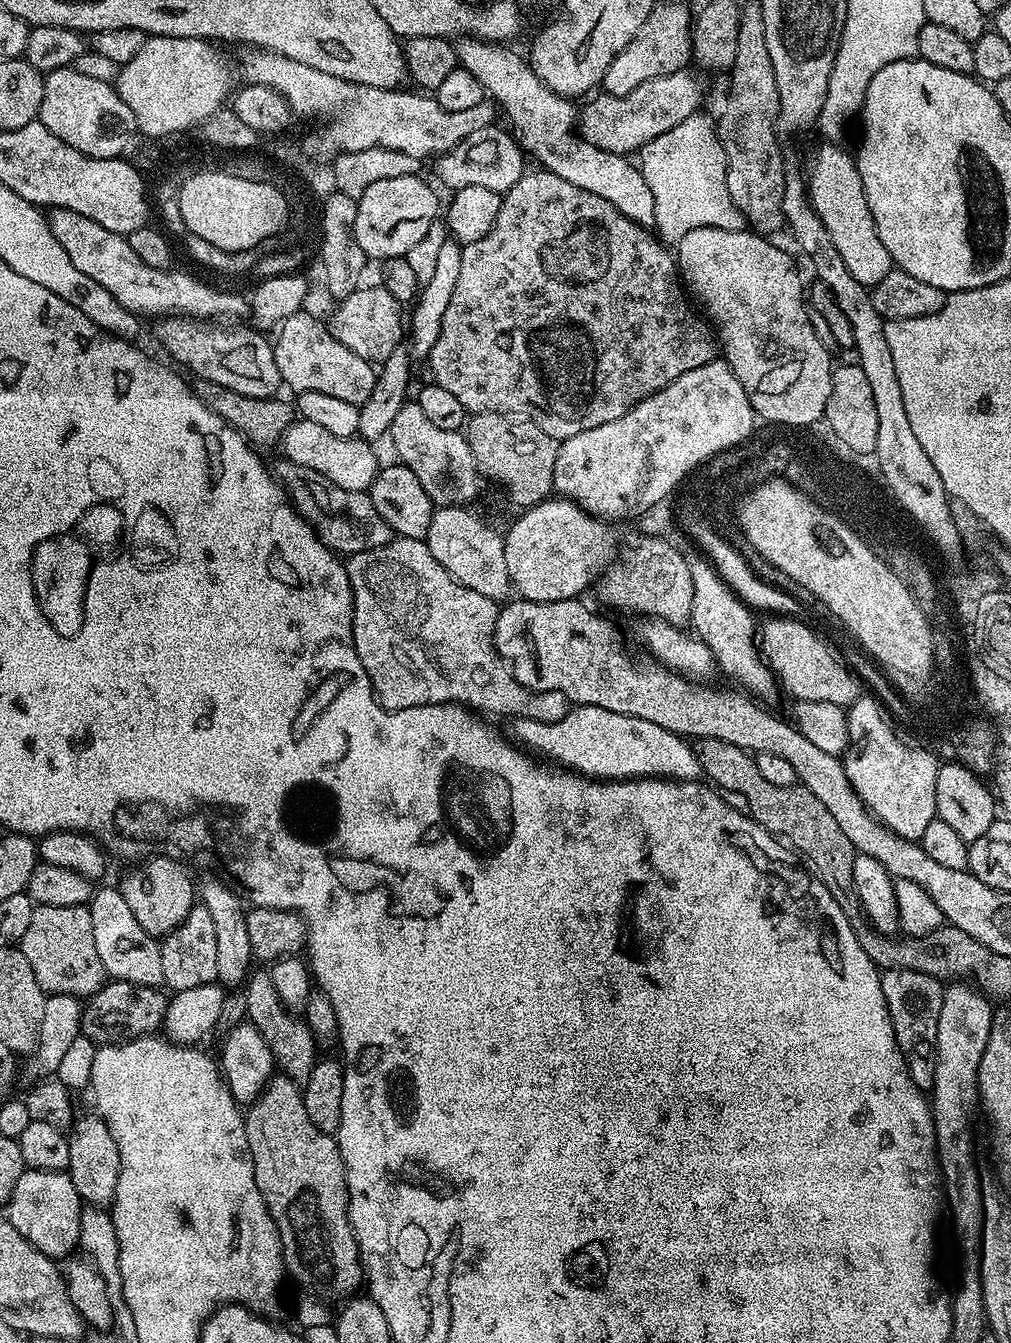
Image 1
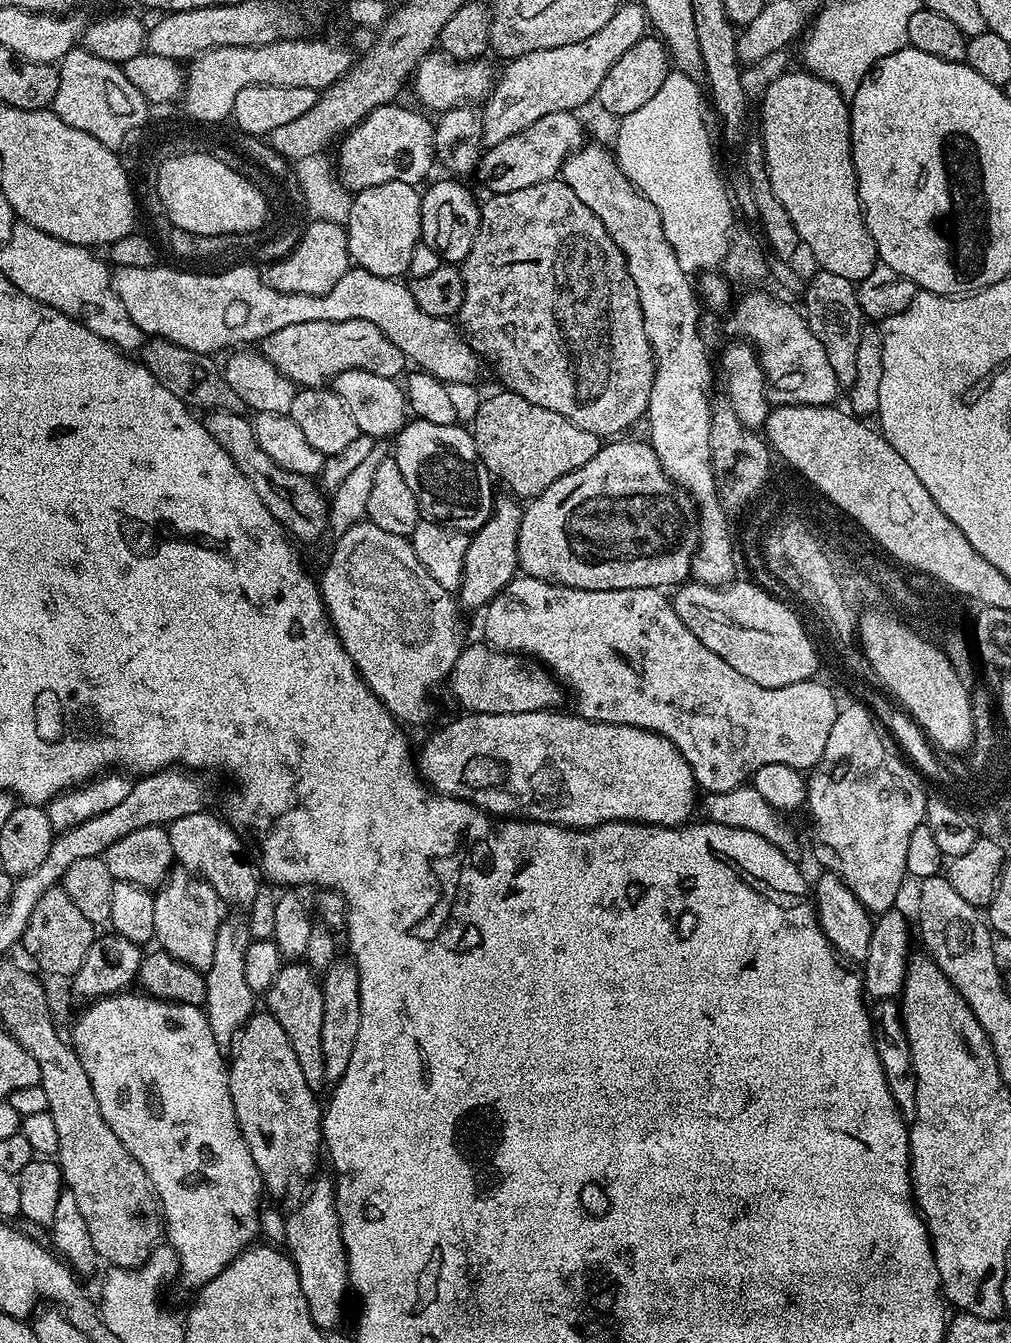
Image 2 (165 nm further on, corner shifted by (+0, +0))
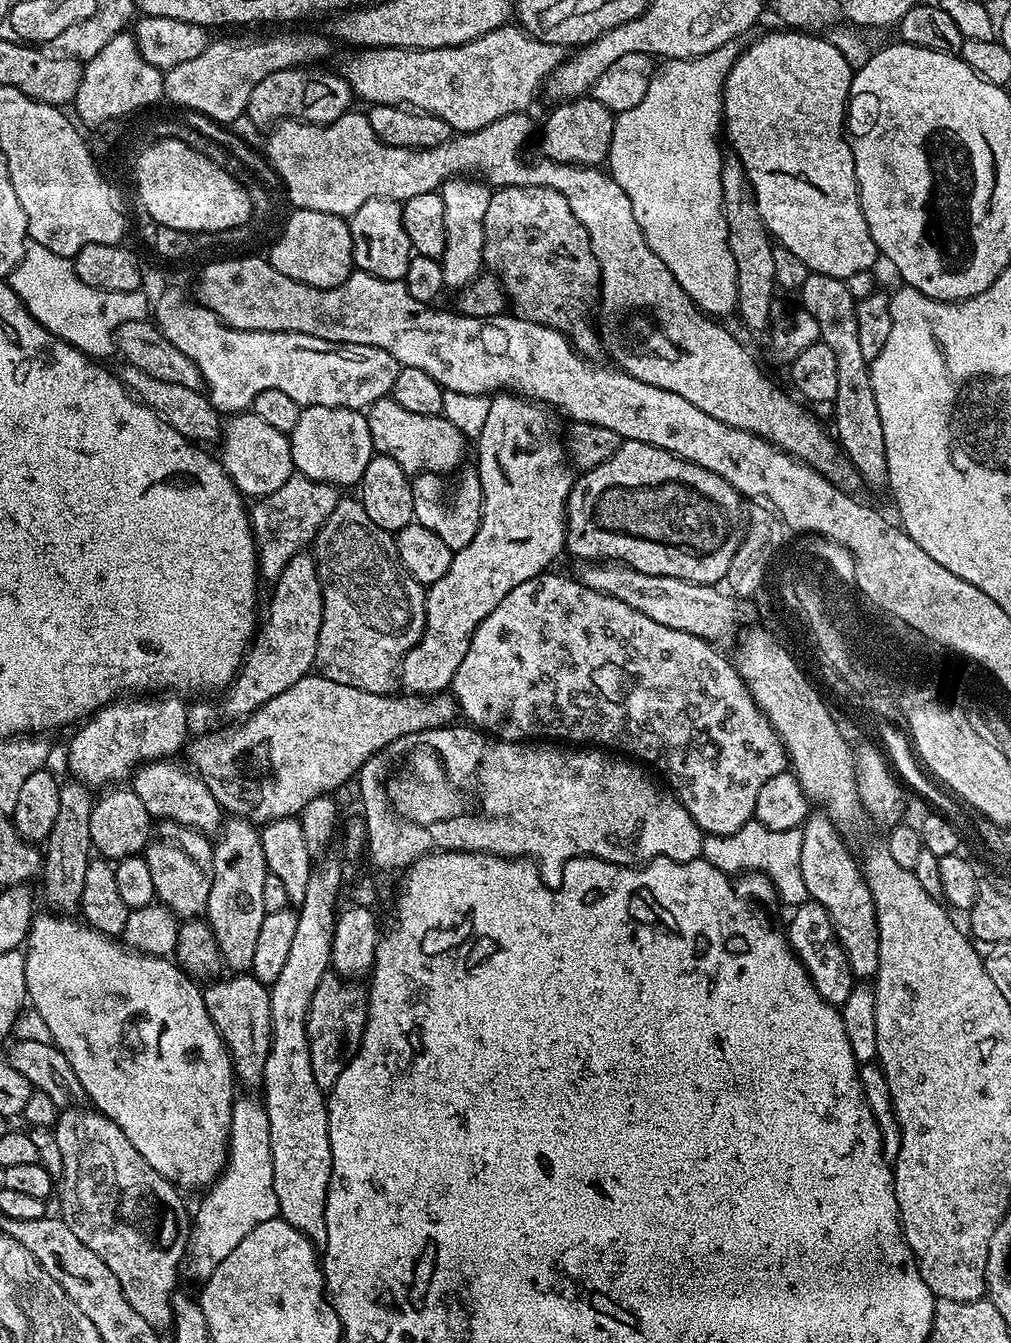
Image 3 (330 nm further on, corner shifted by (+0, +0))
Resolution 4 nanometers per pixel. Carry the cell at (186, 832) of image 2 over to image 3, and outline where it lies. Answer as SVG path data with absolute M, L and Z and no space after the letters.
M179 759L153 760L140 765L130 780L130 787L138 798L142 798L142 806L157 821L173 820L187 828L193 828L205 834L219 833L222 827L222 809L220 803L210 794L206 782L197 776L187 763Z

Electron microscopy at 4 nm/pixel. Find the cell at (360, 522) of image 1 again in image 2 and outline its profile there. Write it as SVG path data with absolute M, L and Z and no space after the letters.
M209 411L206 423L208 433L214 438L214 442L218 442L218 446L222 446L226 454L230 454L234 466L242 470L250 486L254 486L254 494L262 498L266 510L270 510L270 514L279 522L285 533L291 534L299 541L298 539L316 540L320 535L329 531L329 497L325 495L315 479L302 474L294 474L278 466L278 462L274 462L274 458L270 458L270 454L266 454L262 446L258 446L258 438L254 434L247 415L239 416L233 412Z

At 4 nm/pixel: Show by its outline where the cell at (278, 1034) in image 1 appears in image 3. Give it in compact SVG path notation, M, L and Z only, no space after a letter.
M329 971L318 982L314 998L310 998L308 1011L308 1045L310 1046L310 1066L314 1070L314 1082L325 1090L330 1090L334 1082L346 1070L346 1066L360 1049L364 1037L364 1027L368 1021L368 997L359 983L346 981Z

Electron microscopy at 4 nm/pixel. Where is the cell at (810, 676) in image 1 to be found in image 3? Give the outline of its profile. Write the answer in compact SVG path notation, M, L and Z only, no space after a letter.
M584 562L579 567L574 576L582 586L598 590L610 598L618 598L618 602L634 606L638 614L646 614L646 618L654 618L654 622L662 626L694 634L716 646L730 639L736 627L746 623L752 616L752 604L747 599L739 599L724 590L719 592L719 587L710 584L691 584L682 578L662 574L642 574L642 570L615 562Z

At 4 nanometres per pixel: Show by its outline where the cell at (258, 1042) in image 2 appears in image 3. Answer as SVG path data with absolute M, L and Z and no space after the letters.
M232 974L229 977L229 980L217 978L203 989L204 1005L228 1047L235 1079L248 1087L245 1089L252 1090L264 1079L264 1067L272 1041L270 988L251 974Z

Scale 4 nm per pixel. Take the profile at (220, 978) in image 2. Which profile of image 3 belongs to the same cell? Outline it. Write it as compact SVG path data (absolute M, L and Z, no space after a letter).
M225 819L215 837L212 857L214 870L206 919L214 930L214 938L218 938L221 961L227 967L229 964L233 973L244 974L254 962L254 945L258 942L258 930L262 930L265 914L262 886L266 886L270 874L266 854L262 854L260 828L251 820Z

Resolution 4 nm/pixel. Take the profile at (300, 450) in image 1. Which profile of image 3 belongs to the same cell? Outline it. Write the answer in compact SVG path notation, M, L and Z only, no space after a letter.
M254 410L237 412L223 421L218 447L220 465L245 498L274 494L278 486L282 486L294 475L291 439L285 433L274 430L274 426L270 426Z

